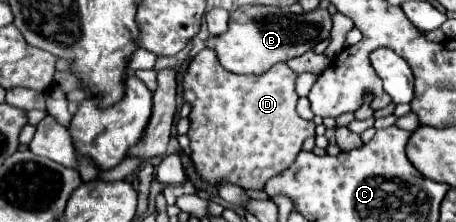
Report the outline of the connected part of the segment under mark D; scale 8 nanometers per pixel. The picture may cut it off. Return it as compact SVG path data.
M202 50L198 56L190 60L188 72L184 76L184 100L192 104L190 114L190 160L198 176L212 188L220 182L236 184L244 190L264 188L268 178L276 176L280 170L286 170L296 154L302 150L302 142L314 134L314 122L306 122L296 114L299 99L295 90L296 74L286 64L276 64L268 72L260 76L242 76L222 70L220 62L216 62L214 50Z

